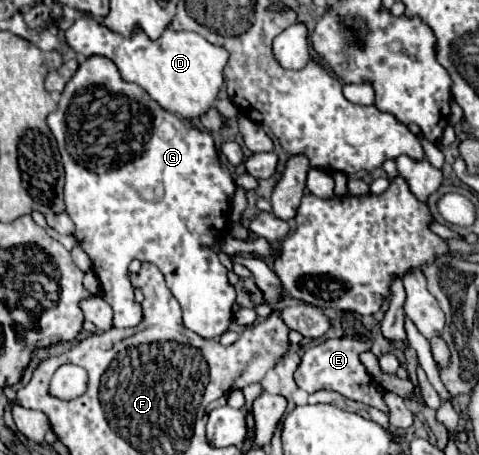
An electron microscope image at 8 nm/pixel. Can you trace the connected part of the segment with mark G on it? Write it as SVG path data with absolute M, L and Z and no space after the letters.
M91 55L91 57L85 57L81 63L79 63L79 69L77 73L67 81L63 93L61 93L61 101L59 101L59 107L47 117L47 123L51 127L51 133L55 135L57 139L57 145L59 145L59 153L61 153L61 161L65 165L65 189L63 189L63 199L65 199L65 211L69 213L71 221L75 223L75 239L77 243L83 247L83 251L89 255L91 263L95 265L93 271L95 275L99 277L101 281L101 297L111 305L113 309L113 325L117 328L129 328L137 326L142 320L142 307L140 303L137 303L133 299L133 289L127 281L127 267L133 259L139 259L139 261L149 261L149 263L155 263L161 273L165 273L165 281L167 281L167 287L169 291L173 293L173 297L179 301L181 305L181 311L183 311L183 323L187 329L195 331L197 335L205 337L205 339L213 339L213 337L221 337L229 325L231 325L231 317L233 317L233 301L235 301L235 289L233 285L229 283L227 279L227 269L223 267L223 263L219 261L217 257L217 249L219 249L219 243L221 243L221 237L225 233L225 227L227 227L227 217L229 217L229 205L231 205L231 197L237 189L229 169L221 167L219 163L219 151L215 147L215 141L211 137L209 131L201 131L193 125L187 125L183 123L177 115L165 111L155 99L151 99L151 95L139 87L137 83L129 83L121 77L117 65L107 59L107 57L101 57L101 55Z

